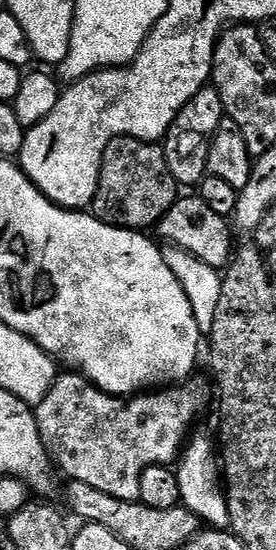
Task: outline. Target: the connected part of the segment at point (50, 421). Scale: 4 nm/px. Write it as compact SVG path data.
M56 375L52 379L49 394L45 394L43 401L33 408L39 433L43 435L43 443L52 461L58 467L60 464L64 474L71 480L85 482L85 486L93 486L93 490L101 490L113 498L138 501L141 474L158 464L171 466L178 461L189 440L187 431L207 408L206 386L196 378L191 378L162 390L124 398L101 391L86 376L67 375L71 376Z

